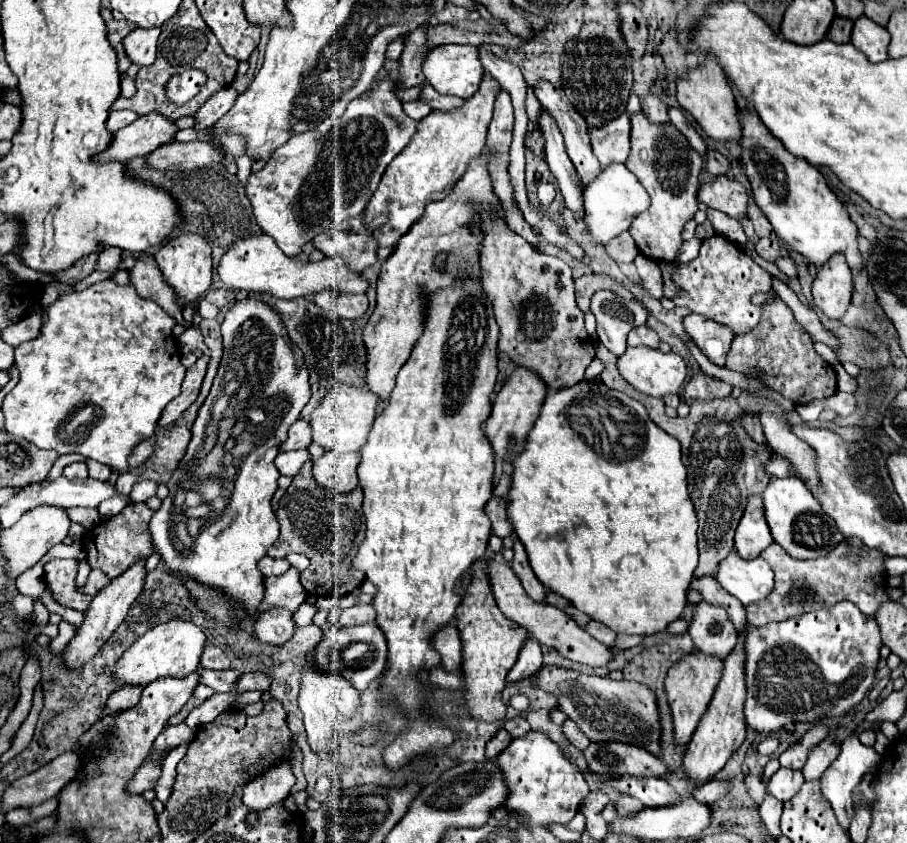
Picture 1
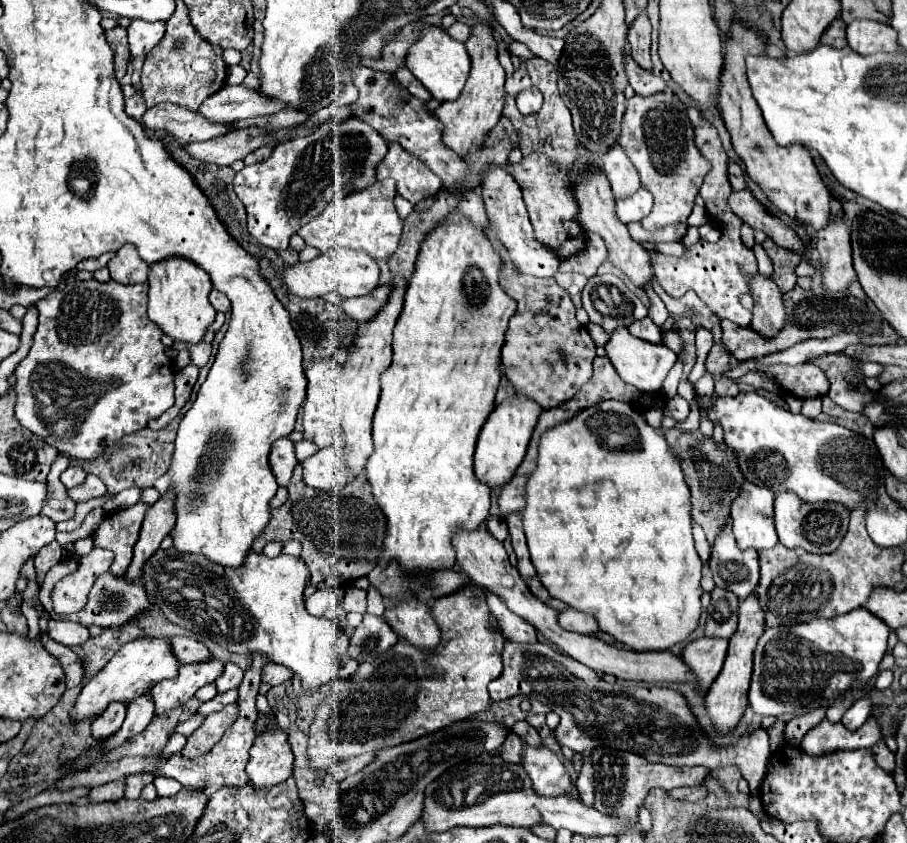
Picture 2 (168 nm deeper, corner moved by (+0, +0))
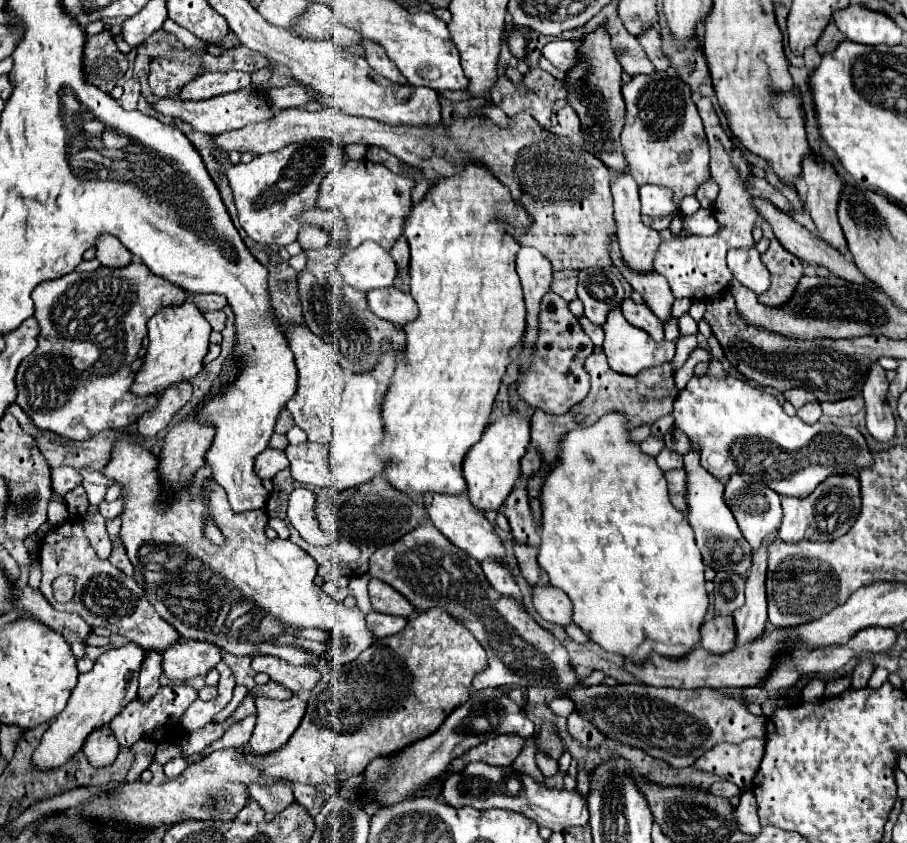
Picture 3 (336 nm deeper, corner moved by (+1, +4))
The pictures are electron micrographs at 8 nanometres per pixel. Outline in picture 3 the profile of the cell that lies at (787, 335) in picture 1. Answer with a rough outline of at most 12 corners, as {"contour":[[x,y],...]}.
{"contour":[[756,248],[728,250],[734,278],[756,296],[770,288],[770,272]]}

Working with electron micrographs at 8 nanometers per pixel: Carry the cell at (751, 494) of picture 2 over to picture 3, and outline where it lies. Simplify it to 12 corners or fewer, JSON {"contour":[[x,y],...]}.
{"contour":[[726,482],[724,500],[746,542],[780,530],[780,496],[768,486]]}

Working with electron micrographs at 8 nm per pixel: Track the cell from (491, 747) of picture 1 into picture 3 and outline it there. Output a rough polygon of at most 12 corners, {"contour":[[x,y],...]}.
{"contour":[[526,738],[512,768],[544,782],[534,762],[536,740]]}

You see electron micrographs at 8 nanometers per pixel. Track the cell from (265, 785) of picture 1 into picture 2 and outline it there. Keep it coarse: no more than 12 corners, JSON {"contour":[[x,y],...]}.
{"contour":[[281,728],[257,736],[247,774],[261,790],[285,782],[293,752]]}

